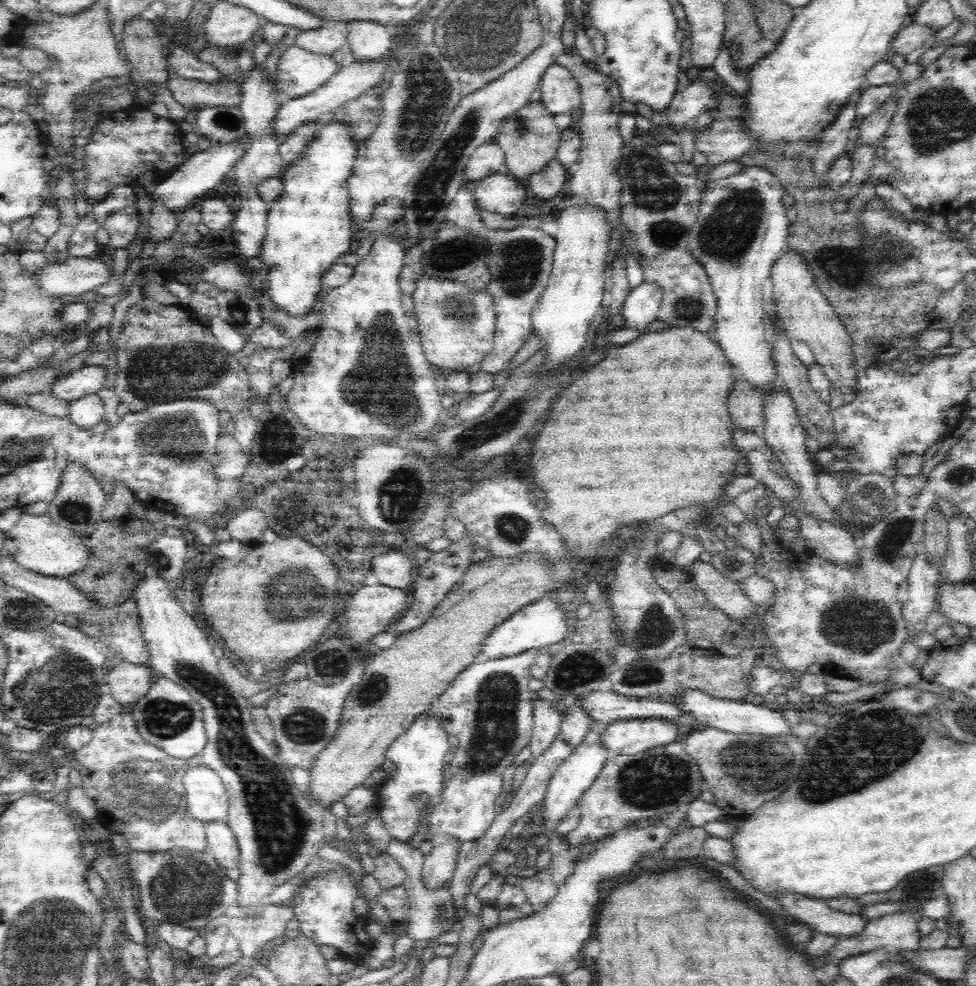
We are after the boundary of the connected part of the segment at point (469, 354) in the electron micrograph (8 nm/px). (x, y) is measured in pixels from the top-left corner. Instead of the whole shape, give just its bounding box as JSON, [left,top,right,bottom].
[411,274,496,370]

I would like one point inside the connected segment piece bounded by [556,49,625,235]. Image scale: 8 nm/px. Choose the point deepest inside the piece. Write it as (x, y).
(596, 181)

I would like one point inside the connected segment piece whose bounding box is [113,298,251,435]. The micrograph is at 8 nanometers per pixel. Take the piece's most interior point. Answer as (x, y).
(165, 354)

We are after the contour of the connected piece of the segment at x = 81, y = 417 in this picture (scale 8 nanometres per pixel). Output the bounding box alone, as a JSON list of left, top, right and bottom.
[68,393,104,431]

